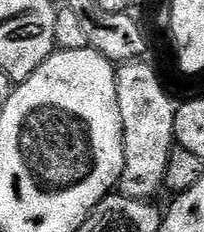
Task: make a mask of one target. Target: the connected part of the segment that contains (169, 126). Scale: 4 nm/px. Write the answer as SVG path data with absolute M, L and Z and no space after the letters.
M146 60L128 62L119 65L114 80L116 84L116 96L120 104L120 120L124 132L124 172L122 179L118 181L117 189L129 198L140 198L143 200L153 199L157 190L163 189L162 181L164 172L168 172L168 156L173 152L176 139L174 136L174 111L176 102L166 95L158 74L146 63Z

